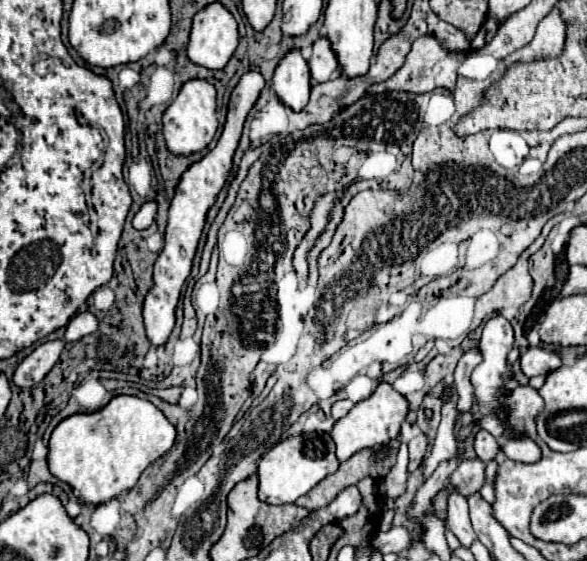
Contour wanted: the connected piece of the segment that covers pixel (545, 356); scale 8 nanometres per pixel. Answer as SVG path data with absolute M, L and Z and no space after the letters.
M528 348L528 352L520 358L520 368L528 378L548 374L560 366L562 366L562 360L554 352L544 348Z

